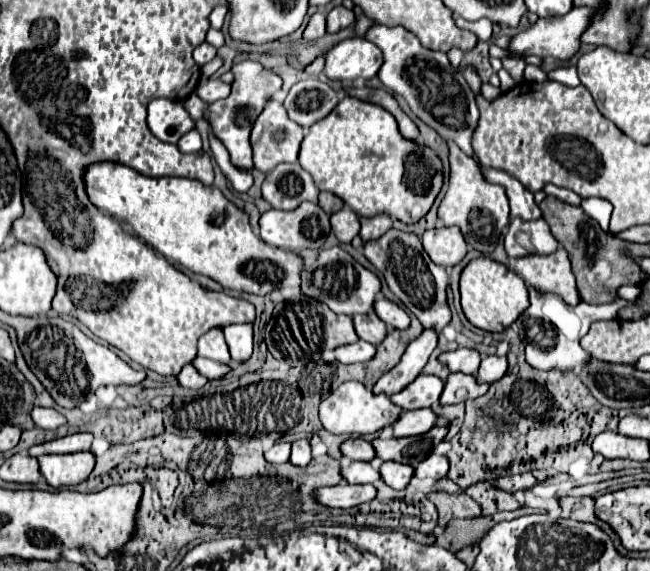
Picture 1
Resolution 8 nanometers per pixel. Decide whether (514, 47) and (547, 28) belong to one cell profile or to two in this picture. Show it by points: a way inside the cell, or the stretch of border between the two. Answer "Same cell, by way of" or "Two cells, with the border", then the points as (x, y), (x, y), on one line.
Same cell, by way of (532, 38)

